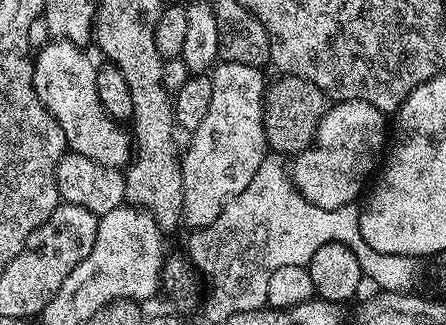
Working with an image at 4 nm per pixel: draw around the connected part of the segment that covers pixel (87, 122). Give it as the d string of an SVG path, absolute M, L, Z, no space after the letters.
M50 39L49 43L32 57L33 89L39 102L55 118L63 130L70 152L83 154L91 162L99 162L104 168L124 169L128 165L135 144L130 133L105 112L99 102L97 89L98 65L89 61L88 51L82 50L71 41Z

